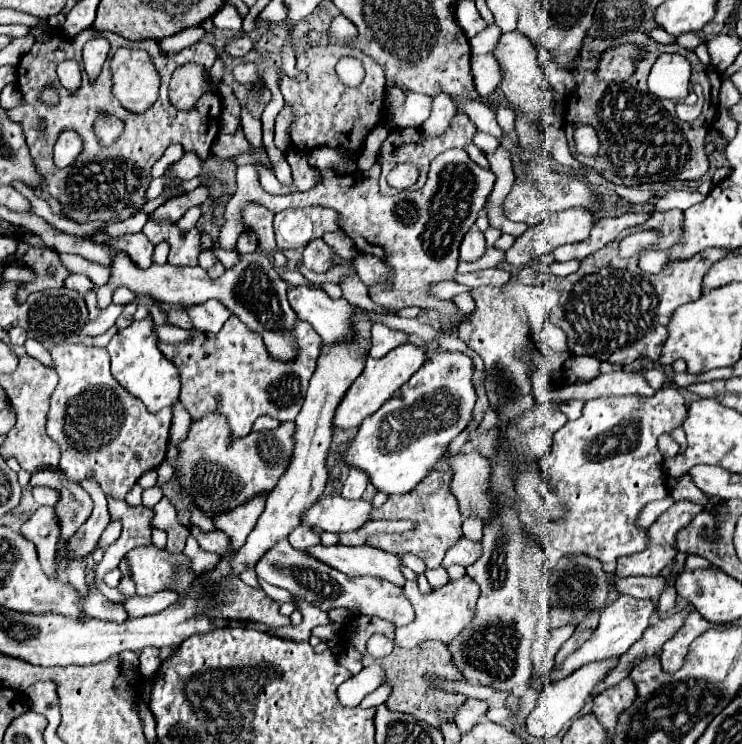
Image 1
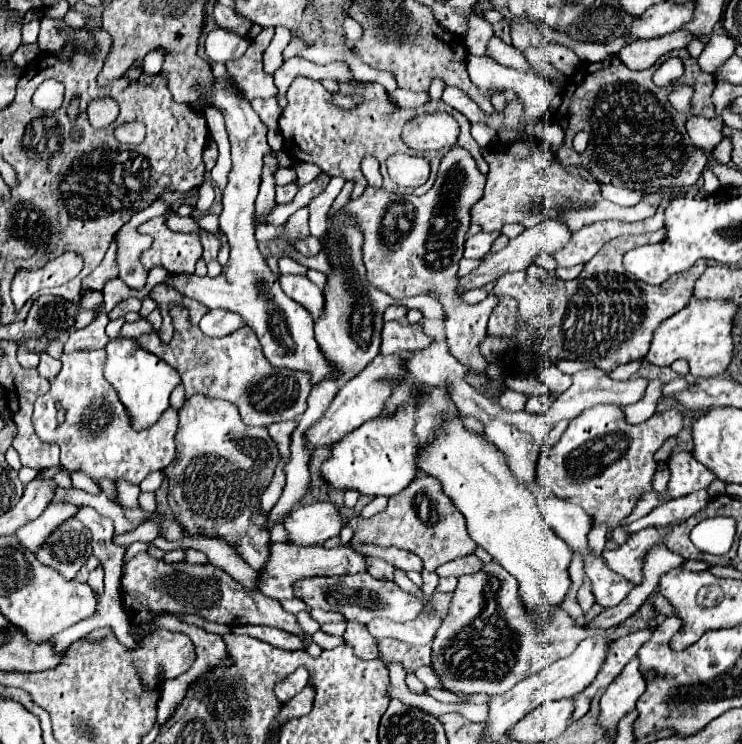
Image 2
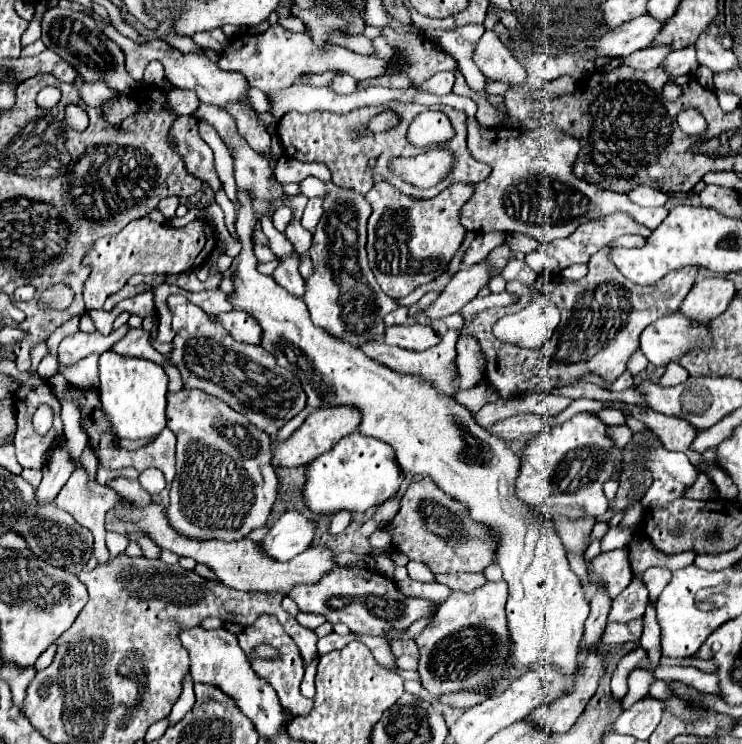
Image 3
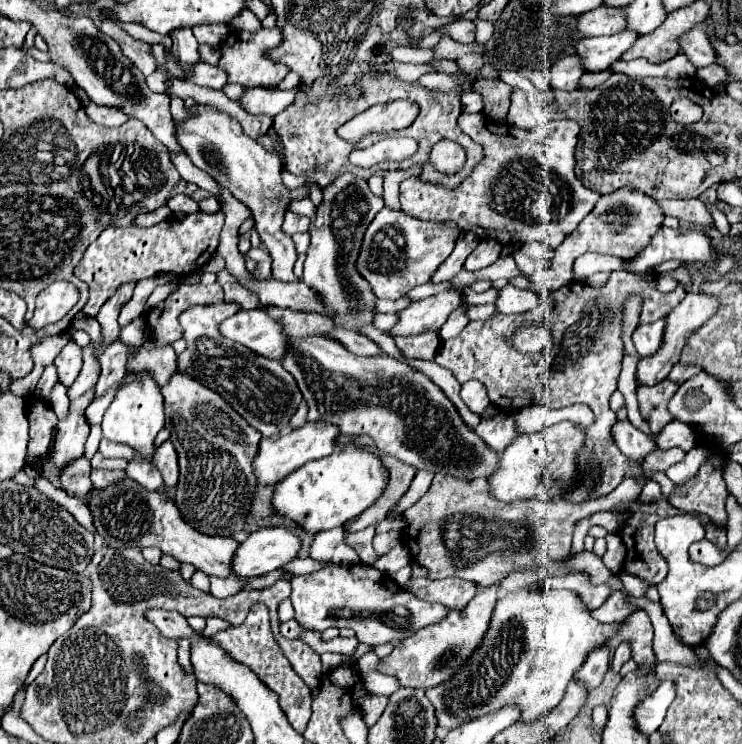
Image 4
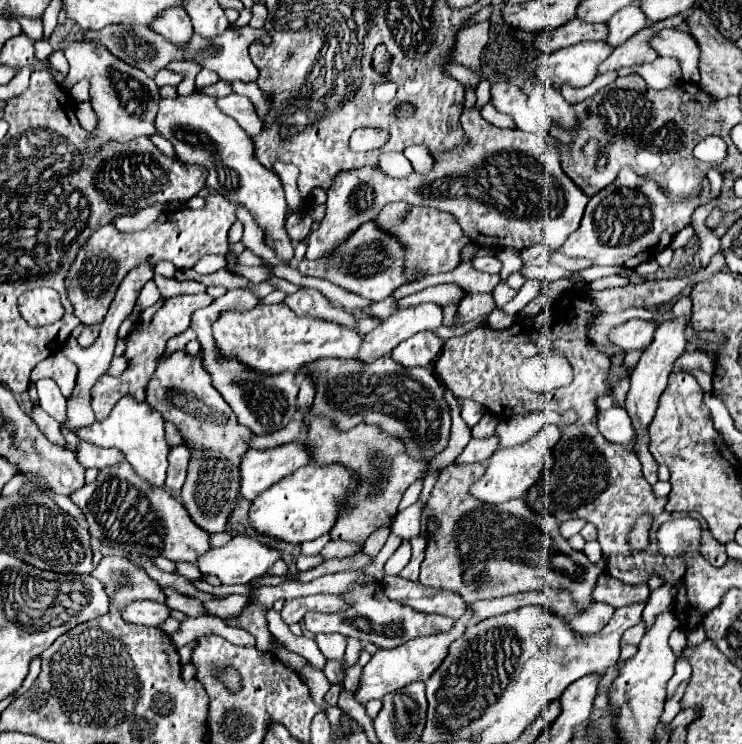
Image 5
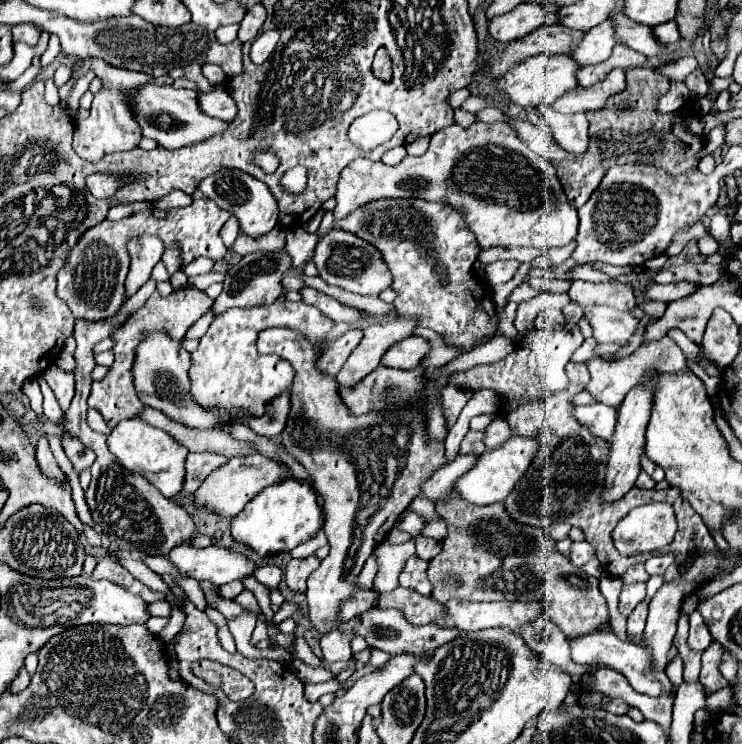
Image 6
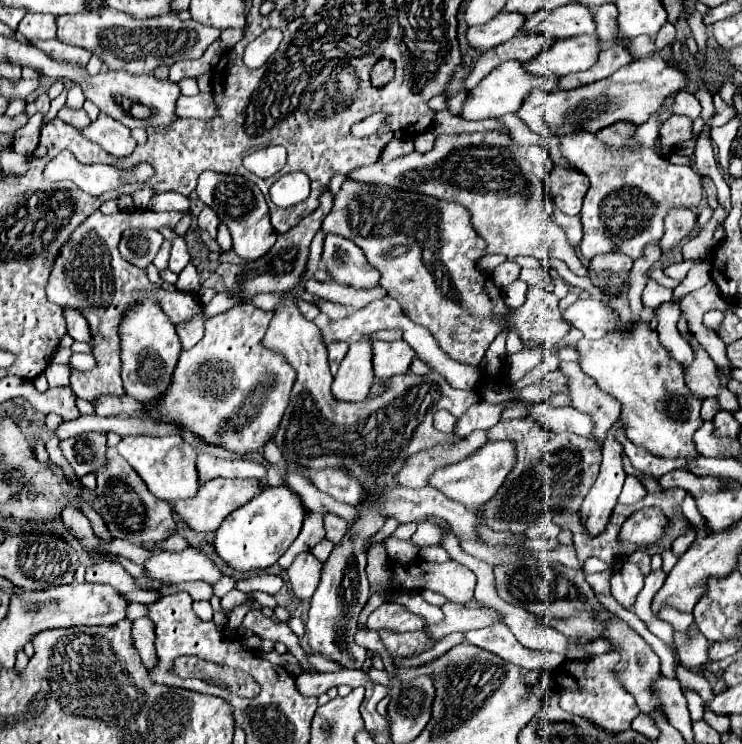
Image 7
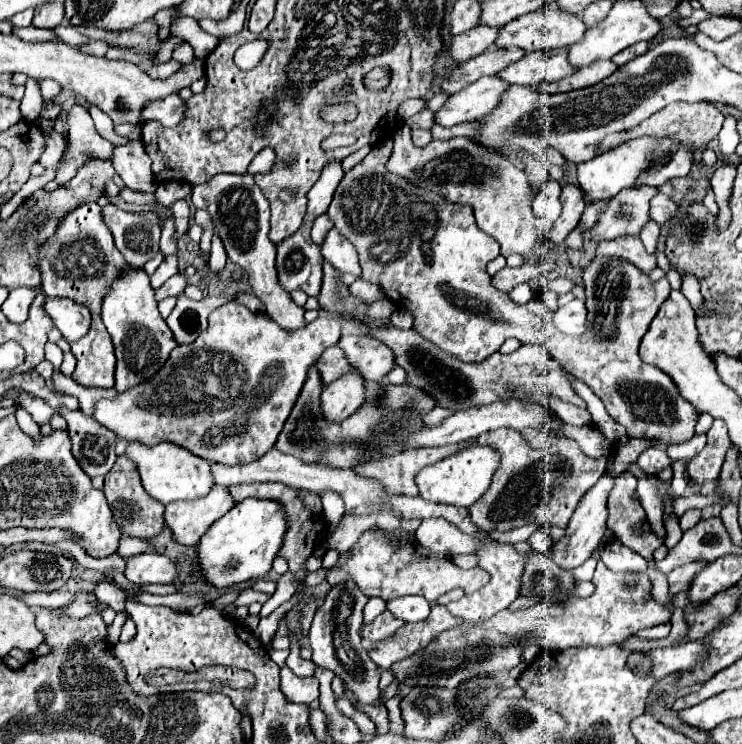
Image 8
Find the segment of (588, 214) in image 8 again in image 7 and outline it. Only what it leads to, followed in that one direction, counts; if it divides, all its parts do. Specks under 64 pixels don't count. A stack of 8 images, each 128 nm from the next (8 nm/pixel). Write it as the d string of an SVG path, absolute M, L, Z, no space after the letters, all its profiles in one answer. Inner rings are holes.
M560 211L560 220L568 220L568 222L566 222L566 224L560 224L554 216L552 216L552 219L556 224L564 229L570 245L573 248L576 248L583 237L583 227L580 216L567 216Z

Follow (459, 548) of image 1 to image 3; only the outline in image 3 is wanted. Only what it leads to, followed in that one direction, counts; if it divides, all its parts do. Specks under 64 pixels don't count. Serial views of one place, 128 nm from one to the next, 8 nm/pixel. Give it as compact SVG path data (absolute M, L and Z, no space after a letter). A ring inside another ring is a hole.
M436 574L436 582L446 584L452 590L472 592L474 588L482 586L486 582L484 574Z

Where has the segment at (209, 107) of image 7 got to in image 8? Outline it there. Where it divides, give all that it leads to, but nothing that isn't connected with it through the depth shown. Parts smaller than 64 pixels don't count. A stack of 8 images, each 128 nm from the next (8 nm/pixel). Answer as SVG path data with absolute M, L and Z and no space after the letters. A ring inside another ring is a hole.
M170 94L164 100L150 102L142 112L142 122L146 120L158 120L164 126L174 126L184 118L186 102L178 94Z

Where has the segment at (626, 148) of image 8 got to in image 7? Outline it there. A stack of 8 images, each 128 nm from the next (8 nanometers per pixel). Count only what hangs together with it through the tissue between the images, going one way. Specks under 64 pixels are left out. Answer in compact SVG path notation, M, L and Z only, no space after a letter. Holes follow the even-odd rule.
M670 116L662 128L660 128L660 138L662 138L662 148L668 152L670 148L676 148L678 144L694 138L692 132L692 120L690 118L680 118L680 116ZM684 130L684 132L682 132Z

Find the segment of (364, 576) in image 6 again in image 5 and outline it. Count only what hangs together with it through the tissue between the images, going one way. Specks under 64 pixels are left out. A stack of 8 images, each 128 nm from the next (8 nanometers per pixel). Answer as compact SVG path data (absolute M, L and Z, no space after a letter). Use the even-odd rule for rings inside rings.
M382 527L374 531L365 542L363 551L369 556L375 557L384 546L391 530L388 527Z

